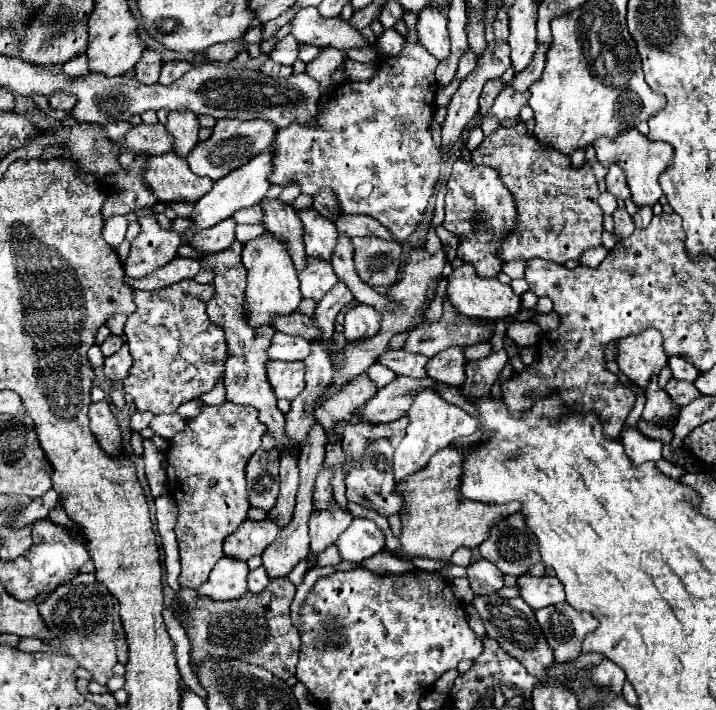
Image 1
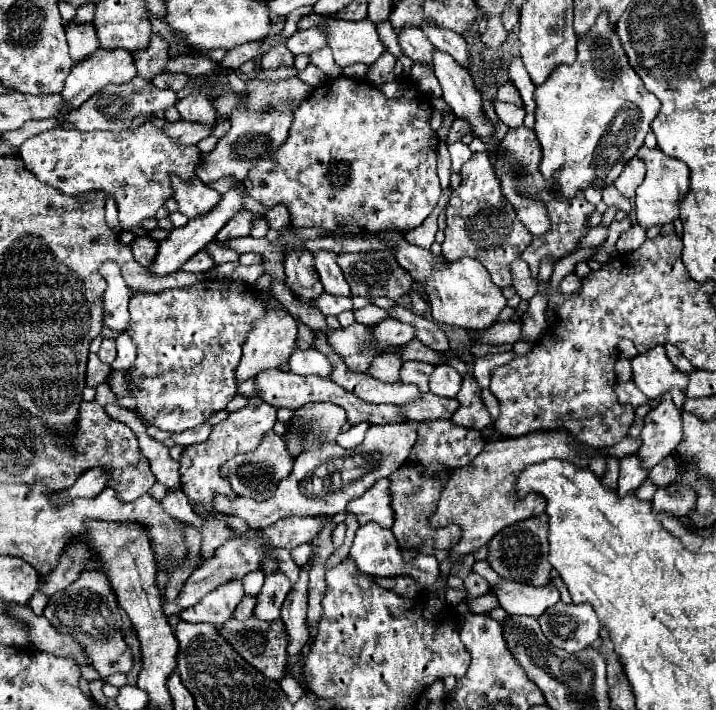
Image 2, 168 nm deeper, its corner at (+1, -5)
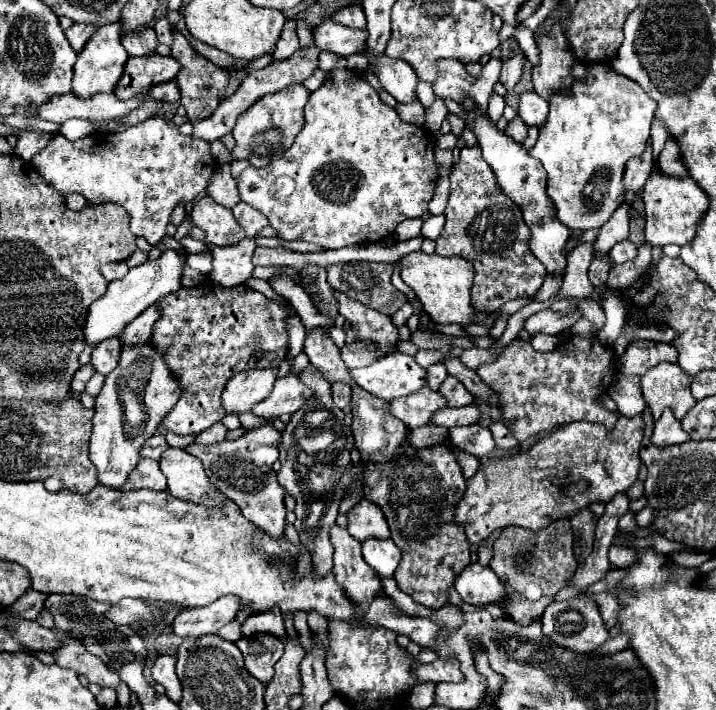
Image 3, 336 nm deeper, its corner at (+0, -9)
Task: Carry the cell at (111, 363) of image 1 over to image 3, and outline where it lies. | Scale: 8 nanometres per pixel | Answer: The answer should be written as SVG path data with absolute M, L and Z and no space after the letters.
M155 306L147 308L147 312L139 314L131 324L127 324L119 336L121 344L145 344L151 338L151 328L155 320L159 318L159 312Z

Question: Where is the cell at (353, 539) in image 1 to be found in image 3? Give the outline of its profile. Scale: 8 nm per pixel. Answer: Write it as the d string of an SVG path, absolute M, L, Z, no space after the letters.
M369 538L363 542L363 560L383 578L393 578L393 572L399 566L401 552L395 546L395 542L389 540L377 540Z

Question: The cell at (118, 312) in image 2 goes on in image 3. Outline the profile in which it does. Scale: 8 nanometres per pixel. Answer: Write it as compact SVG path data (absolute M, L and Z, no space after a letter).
M109 262L109 264L103 264L99 270L101 270L103 278L105 278L107 282L111 282L123 278L123 274L127 274L129 266L127 266L125 262Z

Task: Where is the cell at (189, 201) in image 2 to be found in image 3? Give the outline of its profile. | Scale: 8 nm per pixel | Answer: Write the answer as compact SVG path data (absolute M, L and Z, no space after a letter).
M209 196L193 204L191 220L205 232L207 240L215 246L231 246L245 238L243 230L239 228L239 224L235 224L235 218L231 216L231 210L217 204Z

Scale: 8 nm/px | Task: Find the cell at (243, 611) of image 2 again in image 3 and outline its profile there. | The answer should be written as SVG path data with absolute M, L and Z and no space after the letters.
M233 620L231 624L227 624L227 626L219 632L219 638L229 640L229 642L237 642L239 636L241 636L241 622L237 622L237 620Z

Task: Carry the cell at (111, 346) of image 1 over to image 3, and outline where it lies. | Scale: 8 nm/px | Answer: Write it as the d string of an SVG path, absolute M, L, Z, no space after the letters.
M117 338L111 340L103 340L93 348L91 354L91 364L99 374L107 374L113 372L119 366L119 358L121 358L121 342Z

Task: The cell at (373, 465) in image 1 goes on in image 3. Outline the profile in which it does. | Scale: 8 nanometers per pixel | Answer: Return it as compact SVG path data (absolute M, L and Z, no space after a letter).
M363 498L347 512L347 530L359 542L367 538L389 538L389 528L379 506Z

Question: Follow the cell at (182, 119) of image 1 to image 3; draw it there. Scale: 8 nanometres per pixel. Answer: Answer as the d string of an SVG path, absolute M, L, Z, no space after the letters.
M177 32L173 36L175 36L175 40L173 40L173 46L171 46L171 56L175 60L179 60L181 66L183 66L179 76L175 78L175 82L181 88L181 104L185 106L187 118L191 122L203 120L203 118L211 116L215 112L215 108L219 106L219 102L225 98L225 90L227 90L227 84L229 84L229 70L221 68L221 66L215 66L207 58L193 52L193 48L189 46L189 42L187 42L187 38L183 34Z

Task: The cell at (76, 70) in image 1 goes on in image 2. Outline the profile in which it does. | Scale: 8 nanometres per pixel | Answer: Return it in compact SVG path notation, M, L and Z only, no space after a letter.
M76 20L68 22L66 36L68 36L68 46L70 46L70 56L74 62L86 58L100 46L92 22L88 22L88 24L80 24Z

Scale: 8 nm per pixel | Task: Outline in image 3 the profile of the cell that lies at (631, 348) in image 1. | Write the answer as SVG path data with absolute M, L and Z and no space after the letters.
M661 362L641 376L643 398L655 420L663 414L663 408L673 408L675 418L681 420L697 402L689 386L691 376L671 362Z

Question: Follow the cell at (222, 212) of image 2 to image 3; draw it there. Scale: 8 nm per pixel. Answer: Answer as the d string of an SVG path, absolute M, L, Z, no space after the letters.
M165 250L157 260L147 260L141 266L129 268L127 276L123 276L121 280L109 282L107 292L99 300L95 300L89 308L87 324L85 324L85 344L99 344L107 338L119 336L119 332L123 330L123 324L129 324L135 316L139 316L149 306L153 306L159 298L171 292L177 292L181 288L185 260L187 260L187 252Z

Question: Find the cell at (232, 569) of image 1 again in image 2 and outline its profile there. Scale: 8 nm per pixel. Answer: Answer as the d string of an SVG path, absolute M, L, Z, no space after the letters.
M232 580L222 586L218 586L214 592L206 594L202 602L198 602L192 608L186 608L180 612L180 618L186 622L210 622L214 626L222 626L226 620L230 620L232 612L244 598L242 580Z

